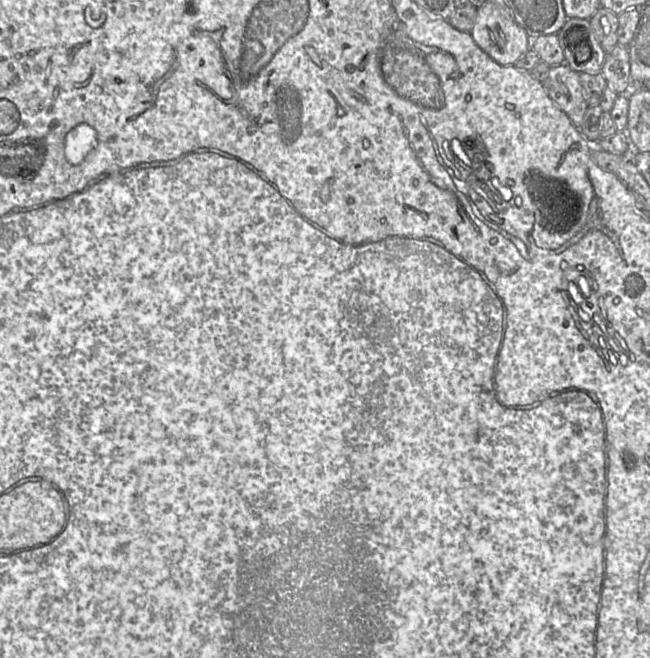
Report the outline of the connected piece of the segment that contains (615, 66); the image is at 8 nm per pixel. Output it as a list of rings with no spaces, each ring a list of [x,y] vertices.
[[[616,45],[610,53],[607,53],[601,74],[608,88],[618,95],[628,94],[632,89],[628,47]]]

